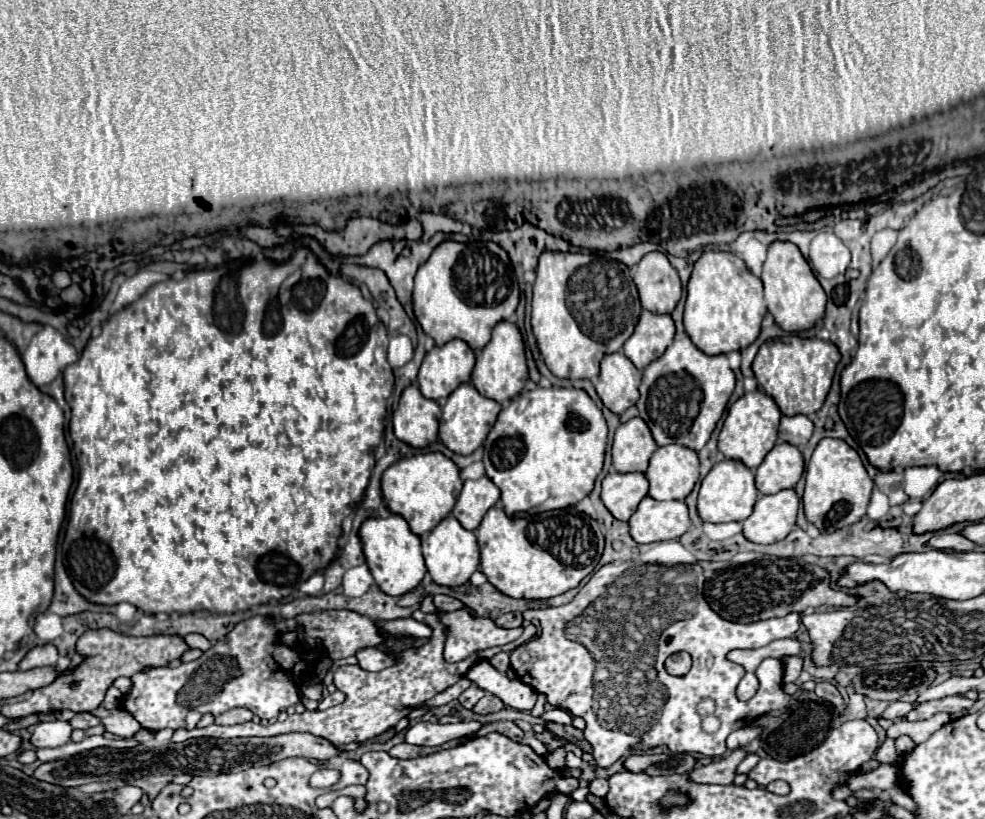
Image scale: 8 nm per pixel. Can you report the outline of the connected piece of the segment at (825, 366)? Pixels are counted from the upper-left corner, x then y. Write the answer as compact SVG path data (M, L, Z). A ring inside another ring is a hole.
M785 335L779 339L769 339L761 345L753 359L753 373L761 389L775 399L783 415L805 413L811 415L819 411L835 375L835 367L841 359L839 349L831 341L807 339L799 335Z

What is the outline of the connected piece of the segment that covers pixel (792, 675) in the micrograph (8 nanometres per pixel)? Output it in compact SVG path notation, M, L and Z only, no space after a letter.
M785 657L783 659L783 683L795 683L802 671L803 657Z

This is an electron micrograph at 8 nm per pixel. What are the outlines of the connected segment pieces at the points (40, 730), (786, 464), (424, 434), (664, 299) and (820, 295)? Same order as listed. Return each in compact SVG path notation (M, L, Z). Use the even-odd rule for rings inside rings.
M49 721L49 723L39 723L33 733L29 743L33 747L61 747L69 741L71 737L71 725L67 721Z
M777 443L755 471L757 491L777 493L777 489L793 489L803 473L803 455L795 445Z
M413 383L405 387L399 399L399 407L393 413L393 425L397 439L421 449L437 439L441 407L433 399L425 399L419 387Z
M651 251L633 269L641 305L653 313L671 313L681 299L681 281L661 251Z
M773 241L767 249L761 281L765 287L767 309L773 313L775 323L781 325L783 331L797 333L797 331L809 329L817 323L817 319L823 317L827 295L797 245L789 241Z

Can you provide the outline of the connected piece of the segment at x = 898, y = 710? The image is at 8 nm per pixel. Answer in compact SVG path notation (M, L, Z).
M895 701L891 703L879 717L881 719L889 719L889 721L897 721L897 719L903 719L915 705L913 703L903 703L903 701Z

